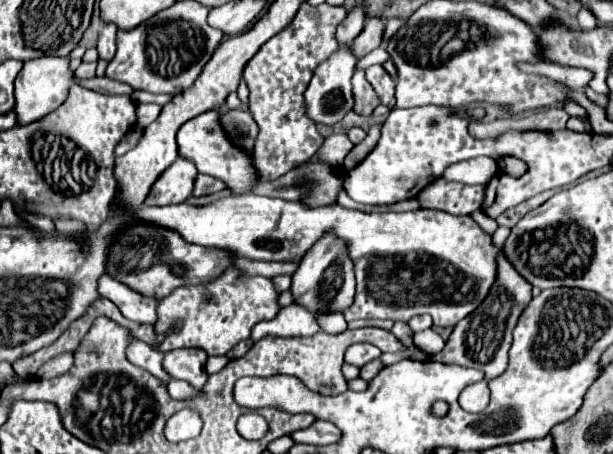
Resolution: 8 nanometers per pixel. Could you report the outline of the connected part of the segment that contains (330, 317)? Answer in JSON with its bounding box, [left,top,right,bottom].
[316,311,346,333]

